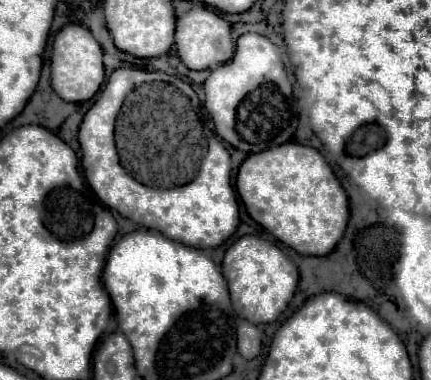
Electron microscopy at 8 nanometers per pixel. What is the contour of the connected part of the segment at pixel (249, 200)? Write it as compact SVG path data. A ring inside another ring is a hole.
M284 143L280 147L272 147L260 153L250 155L238 169L238 177L235 184L236 191L248 209L250 217L268 229L280 243L294 249L302 255L326 255L334 249L334 245L340 241L346 223L348 223L348 197L334 177L330 165L324 161L324 157L308 145L298 143Z

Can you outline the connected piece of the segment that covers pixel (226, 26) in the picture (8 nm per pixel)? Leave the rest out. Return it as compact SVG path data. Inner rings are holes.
M196 5L176 21L176 49L182 63L188 69L212 69L232 59L234 43L230 35L230 23L220 19L212 9Z

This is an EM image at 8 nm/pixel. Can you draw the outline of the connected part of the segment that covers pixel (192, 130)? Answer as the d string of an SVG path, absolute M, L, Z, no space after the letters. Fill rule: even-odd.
M116 69L108 77L98 101L88 109L80 125L78 141L82 147L82 169L88 185L94 189L98 199L110 209L116 209L122 217L146 229L158 231L168 239L186 243L188 247L216 249L237 230L240 224L239 204L235 188L231 184L230 155L216 139L208 113L202 111L200 115L194 109L192 97L194 91L188 91L188 85L178 77L170 77L158 71Z

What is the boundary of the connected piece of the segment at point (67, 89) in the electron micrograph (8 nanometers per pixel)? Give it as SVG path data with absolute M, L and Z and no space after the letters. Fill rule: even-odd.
M66 25L54 37L52 45L52 87L64 101L86 101L92 99L104 83L102 49L84 25Z

